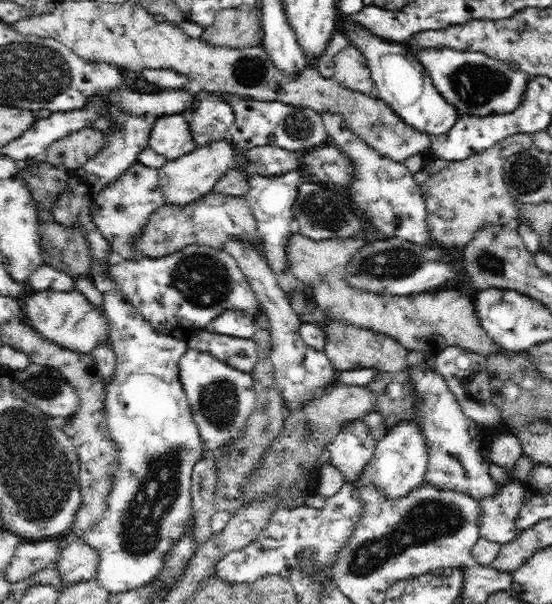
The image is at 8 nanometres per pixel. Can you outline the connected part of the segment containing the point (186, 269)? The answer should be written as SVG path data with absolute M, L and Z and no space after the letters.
M200 243L163 257L124 258L111 264L106 276L115 283L119 294L154 326L155 332L181 340L207 330L206 326L227 309L245 309L255 318L261 307L237 261L223 249Z

